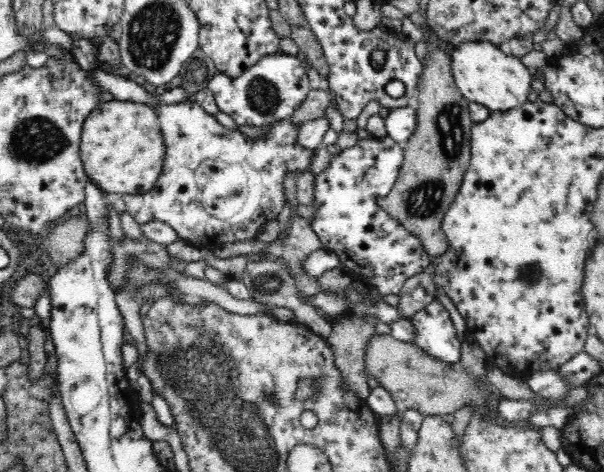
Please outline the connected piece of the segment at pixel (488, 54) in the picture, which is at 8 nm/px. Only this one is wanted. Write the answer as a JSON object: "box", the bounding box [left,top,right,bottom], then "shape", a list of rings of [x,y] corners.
{"box":[449,40,532,111],"shape":[[[464,40],[462,44],[452,47],[449,57],[454,84],[470,103],[483,104],[491,111],[509,111],[522,106],[527,101],[526,96],[531,90],[530,79],[532,73],[522,65],[519,57],[510,55],[503,46],[496,46],[487,41],[479,43],[472,40]]]}

